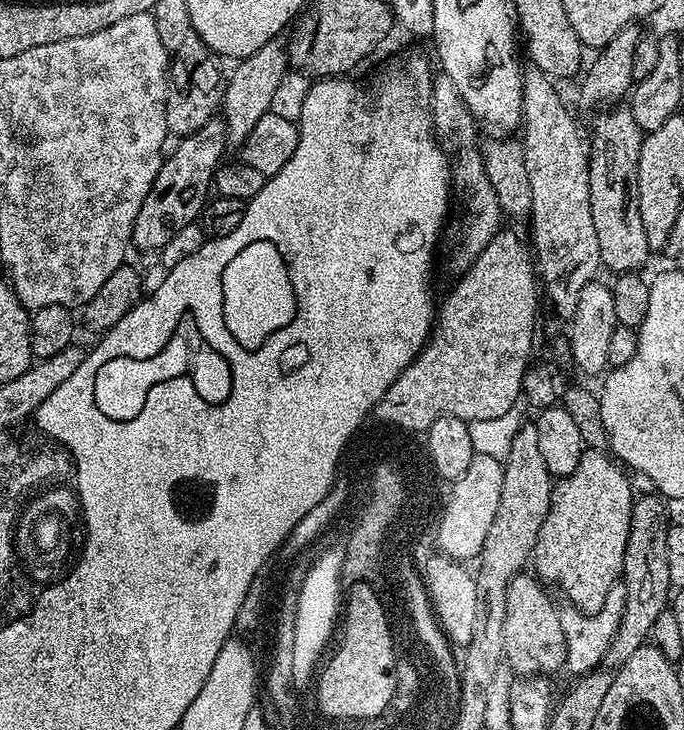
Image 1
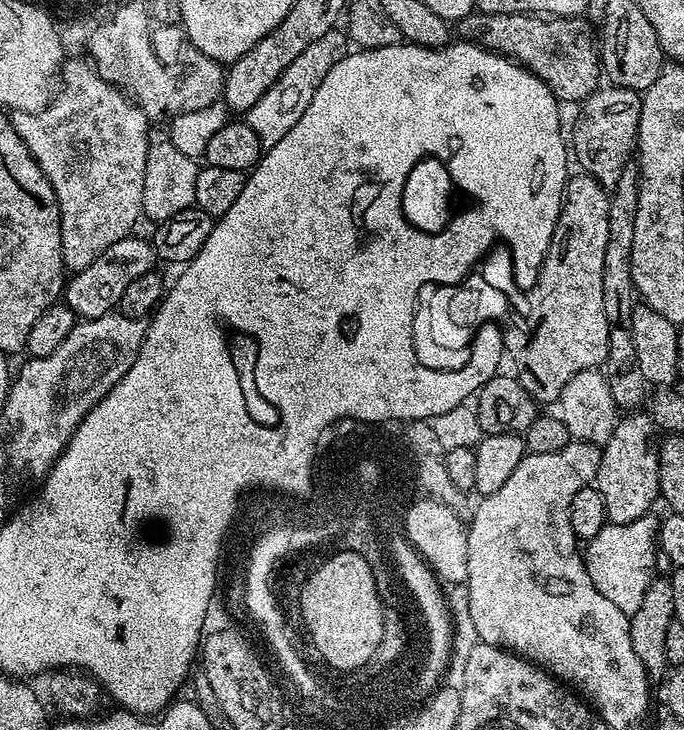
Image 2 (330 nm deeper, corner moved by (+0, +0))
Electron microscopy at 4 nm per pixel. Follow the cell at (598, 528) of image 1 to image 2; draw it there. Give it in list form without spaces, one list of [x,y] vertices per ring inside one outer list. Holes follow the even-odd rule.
[[[636,410],[616,421],[614,434],[602,445],[600,465],[594,486],[606,502],[609,524],[634,522],[653,511],[652,503],[660,496],[660,444],[658,429],[651,417]]]

